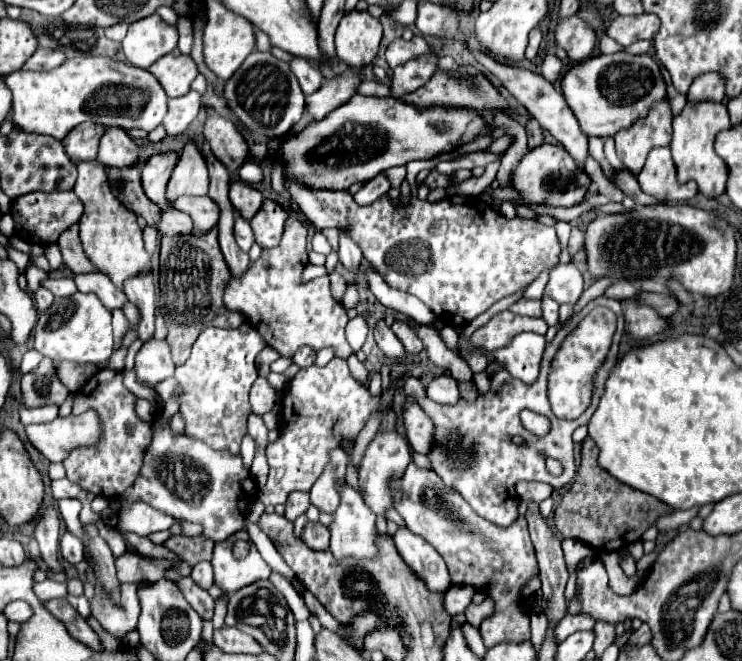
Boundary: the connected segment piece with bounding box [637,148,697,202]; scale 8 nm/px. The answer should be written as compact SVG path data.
M669 148L651 150L643 170L637 174L637 180L645 194L651 194L661 202L685 202L697 194L695 182L677 182L677 172Z

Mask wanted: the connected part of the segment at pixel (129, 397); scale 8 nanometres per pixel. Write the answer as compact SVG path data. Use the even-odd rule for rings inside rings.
M115 370L97 372L79 390L73 402L73 414L77 416L87 410L95 410L99 414L103 436L97 446L75 450L63 460L67 478L71 482L79 484L87 492L105 498L119 496L125 488L129 488L135 482L135 478L139 476L139 466L143 462L143 450L147 450L147 442L151 440L151 426L135 414L133 404L135 396L123 386L123 374Z

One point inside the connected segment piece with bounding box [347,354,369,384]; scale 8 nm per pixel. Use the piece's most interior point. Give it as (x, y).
(357, 369)

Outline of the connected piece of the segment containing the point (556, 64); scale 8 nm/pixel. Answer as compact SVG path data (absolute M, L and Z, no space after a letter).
M547 54L545 60L543 60L543 68L541 68L541 74L549 80L549 82L555 82L557 76L559 76L559 70L561 70L561 60L555 58L553 54Z

